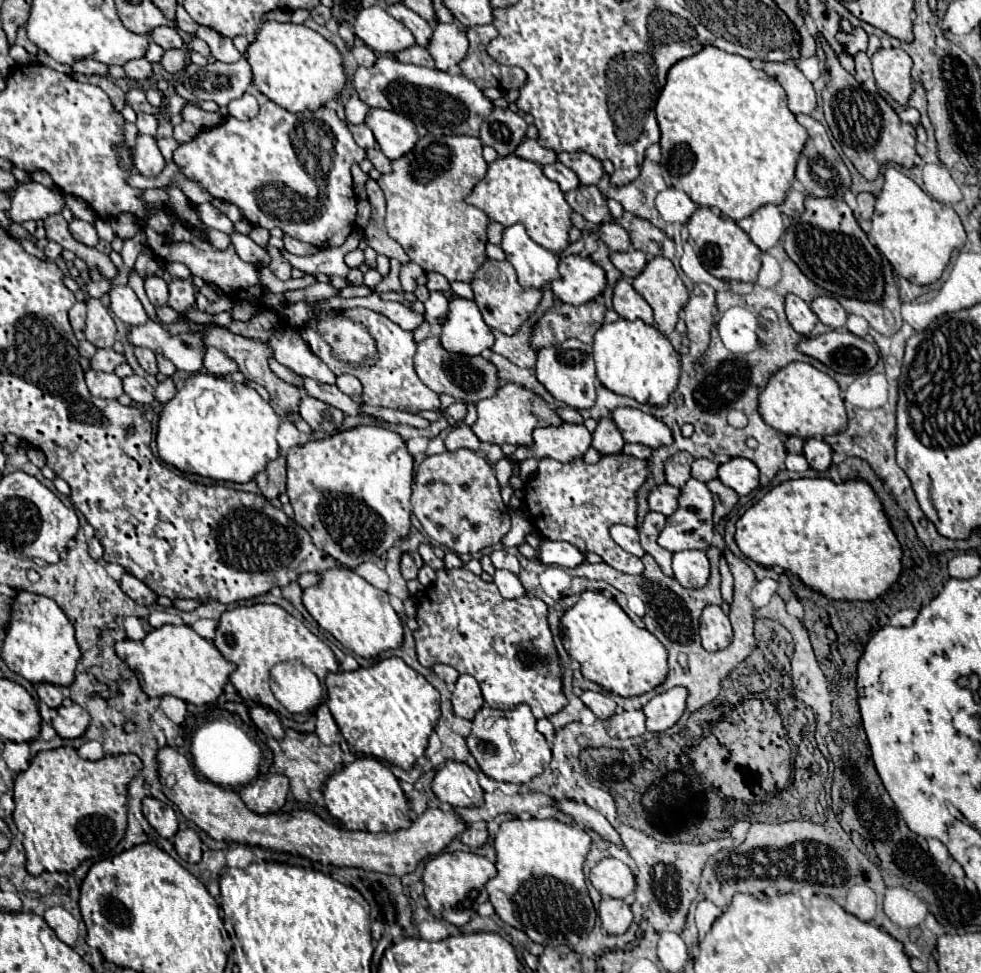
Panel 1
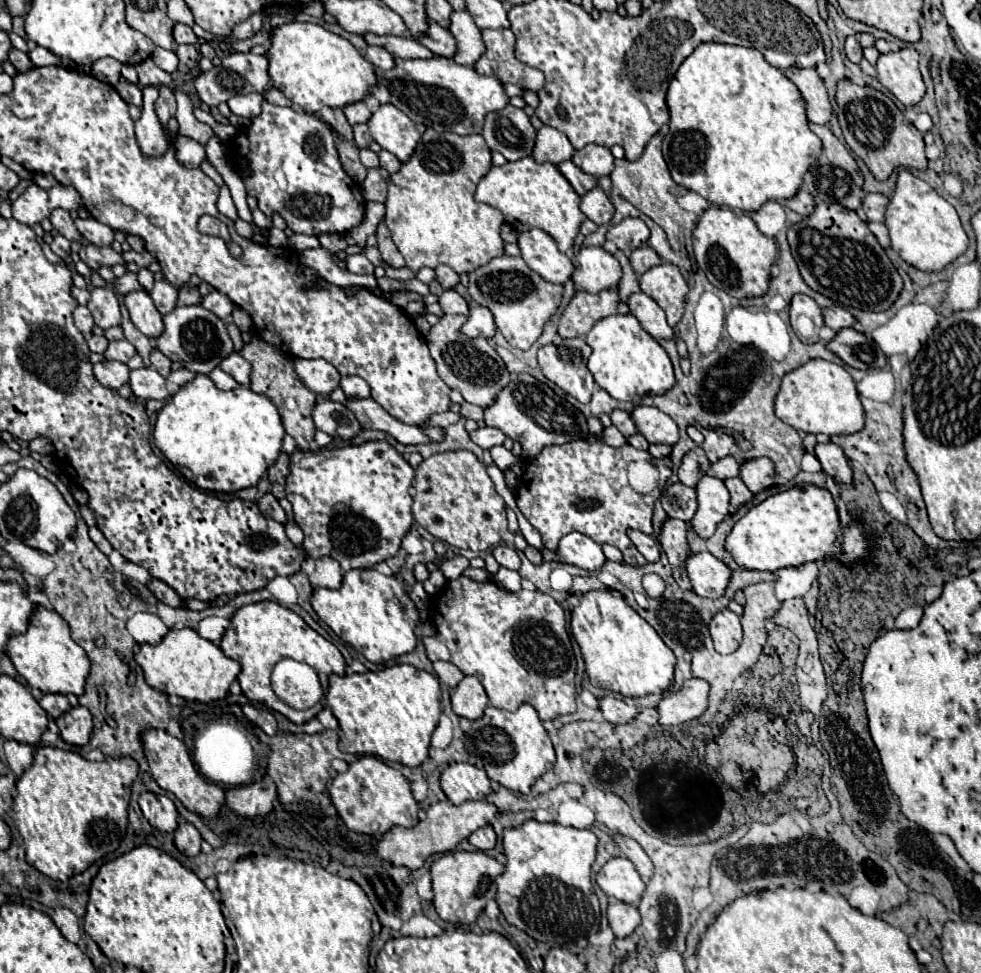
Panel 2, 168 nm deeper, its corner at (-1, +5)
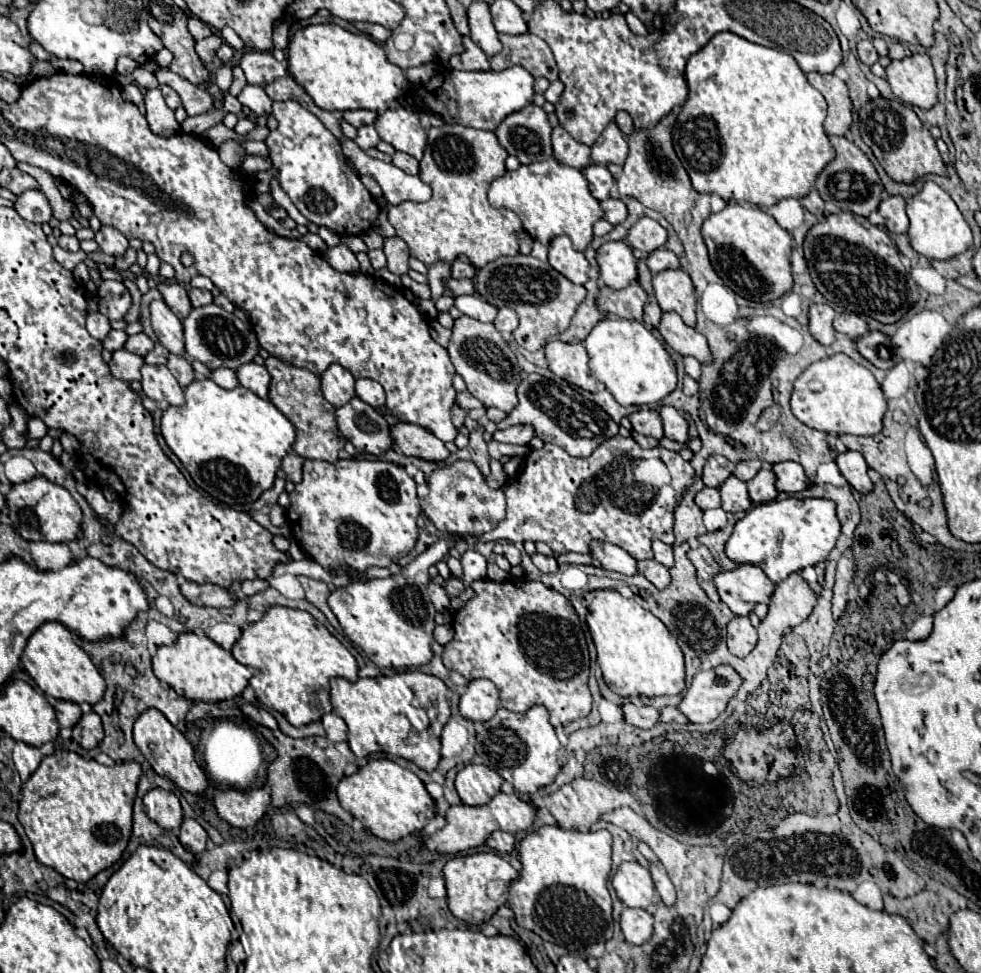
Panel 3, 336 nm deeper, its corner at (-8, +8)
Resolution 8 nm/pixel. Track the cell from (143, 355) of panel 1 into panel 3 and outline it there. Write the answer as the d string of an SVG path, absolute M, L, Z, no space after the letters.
M169 354L167 368L171 370L171 374L177 378L177 382L179 382L183 388L195 380L195 372L193 372L193 368L191 368L191 364L189 364L189 360L187 360L185 356Z

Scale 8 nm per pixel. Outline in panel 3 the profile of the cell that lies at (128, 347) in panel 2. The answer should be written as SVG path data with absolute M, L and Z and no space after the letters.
M143 332L141 334L135 334L135 336L129 336L125 346L123 346L127 352L133 352L137 356L145 356L151 348L153 348L153 340L149 340Z

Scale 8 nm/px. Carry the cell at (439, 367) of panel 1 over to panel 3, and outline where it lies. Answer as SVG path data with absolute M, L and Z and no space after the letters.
M461 316L453 324L453 336L447 346L449 358L455 366L455 372L465 380L467 390L481 400L485 406L495 406L503 412L509 412L515 402L515 390L521 382L519 366L513 350L509 344L501 338L501 334L495 330L493 324L483 324L471 316Z

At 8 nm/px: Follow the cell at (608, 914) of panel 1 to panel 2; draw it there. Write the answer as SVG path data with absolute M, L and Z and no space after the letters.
M610 899L608 905L608 921L618 939L626 939L640 925L640 913L636 907L626 905L618 899Z

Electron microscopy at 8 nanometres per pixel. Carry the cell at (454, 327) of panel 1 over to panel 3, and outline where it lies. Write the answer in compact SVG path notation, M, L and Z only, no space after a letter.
M499 308L499 314L497 314L493 326L495 326L501 334L511 334L517 324L519 324L519 318L517 318L517 314L515 314L511 308Z

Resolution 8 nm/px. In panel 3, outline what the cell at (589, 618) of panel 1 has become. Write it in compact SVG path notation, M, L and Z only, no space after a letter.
M597 590L587 612L587 626L597 648L605 684L619 696L665 696L685 688L683 652L665 624L635 598L627 600L613 590Z

